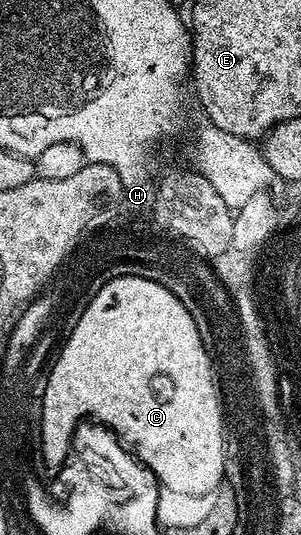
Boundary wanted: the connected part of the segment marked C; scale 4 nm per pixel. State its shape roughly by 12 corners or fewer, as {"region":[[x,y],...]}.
{"region":[[100,284],[41,432],[107,421],[158,483],[207,495],[224,417],[188,309]]}

